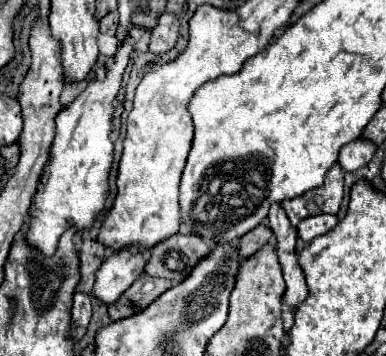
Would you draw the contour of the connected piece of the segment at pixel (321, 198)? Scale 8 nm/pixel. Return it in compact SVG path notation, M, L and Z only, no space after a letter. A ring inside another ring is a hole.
M334 164L328 170L328 176L320 188L304 192L302 196L290 200L282 200L280 206L294 226L300 220L314 214L336 214L344 196L342 184L344 184L344 172L338 164Z

